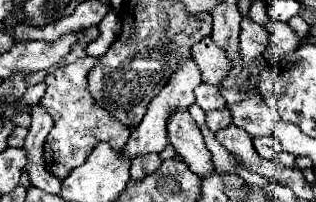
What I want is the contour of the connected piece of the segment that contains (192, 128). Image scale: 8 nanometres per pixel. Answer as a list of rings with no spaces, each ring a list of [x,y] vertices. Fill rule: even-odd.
[[[176,109],[168,117],[166,125],[168,125],[168,139],[176,147],[176,153],[182,155],[182,159],[196,175],[200,177],[208,175],[208,171],[214,169],[210,161],[210,151],[206,149],[202,133],[192,115],[188,113],[188,109]]]

